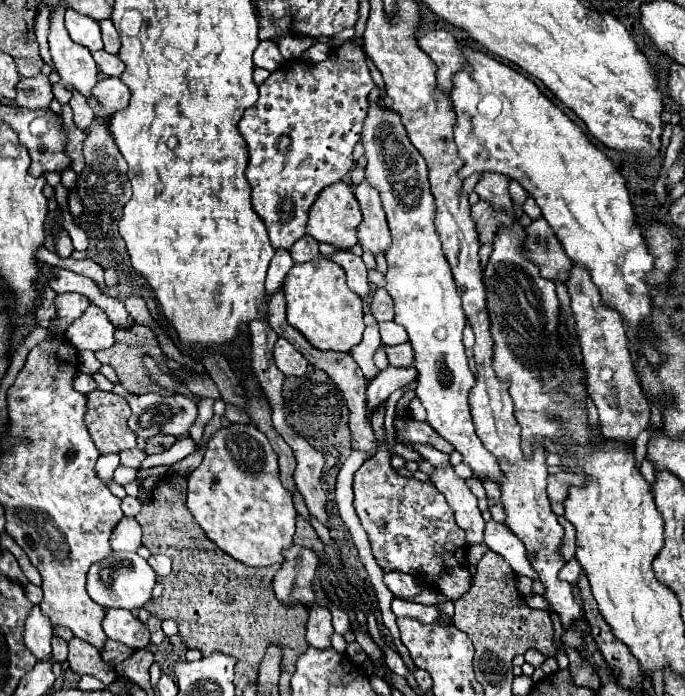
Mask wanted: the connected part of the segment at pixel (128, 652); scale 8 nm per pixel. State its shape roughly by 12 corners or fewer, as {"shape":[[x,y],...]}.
{"shape":[[108,639],[100,651],[102,659],[114,666],[134,650]]}

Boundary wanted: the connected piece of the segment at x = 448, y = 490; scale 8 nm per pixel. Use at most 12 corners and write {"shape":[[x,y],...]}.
{"shape":[[453,467],[431,481],[447,497],[467,545],[483,543],[485,521],[477,497]]}

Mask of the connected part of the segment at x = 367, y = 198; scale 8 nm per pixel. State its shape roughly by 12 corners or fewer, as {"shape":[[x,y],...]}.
{"shape":[[367,181],[353,189],[363,211],[359,245],[373,257],[391,243],[379,191]]}

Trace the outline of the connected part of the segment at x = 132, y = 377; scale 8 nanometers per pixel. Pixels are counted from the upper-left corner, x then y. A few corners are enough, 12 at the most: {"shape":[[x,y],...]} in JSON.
{"shape":[[149,327],[115,331],[115,345],[97,351],[129,393],[163,393],[147,377],[141,355],[167,371]]}

